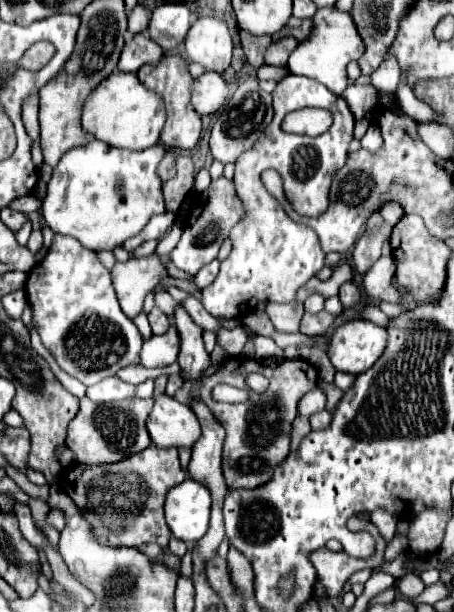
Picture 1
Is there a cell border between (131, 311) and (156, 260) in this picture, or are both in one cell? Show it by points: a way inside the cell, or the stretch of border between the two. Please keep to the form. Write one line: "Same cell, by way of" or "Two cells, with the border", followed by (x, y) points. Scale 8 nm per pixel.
Same cell, by way of (139, 286)

